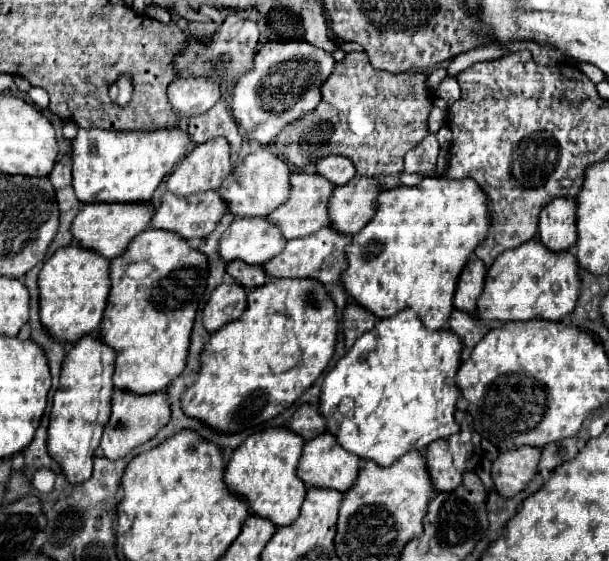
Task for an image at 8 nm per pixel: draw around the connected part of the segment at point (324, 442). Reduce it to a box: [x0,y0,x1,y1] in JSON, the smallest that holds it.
[297,432,361,490]

